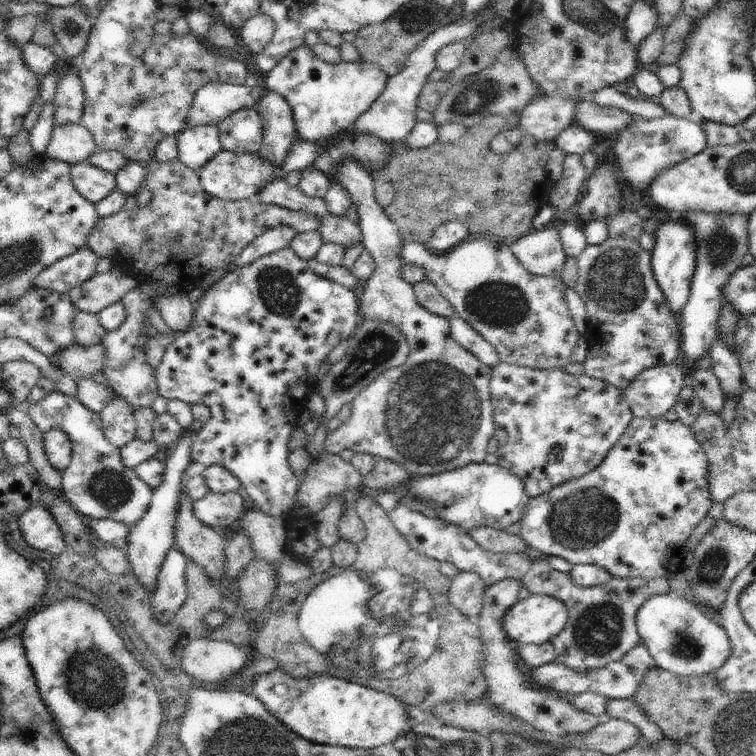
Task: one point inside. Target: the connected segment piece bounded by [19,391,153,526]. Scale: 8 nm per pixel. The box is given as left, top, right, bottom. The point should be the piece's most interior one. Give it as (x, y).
(96, 482)

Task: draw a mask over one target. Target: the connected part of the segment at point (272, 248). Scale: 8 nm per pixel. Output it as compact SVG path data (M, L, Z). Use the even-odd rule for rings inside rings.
M280 224L276 228L270 228L260 234L243 252L238 256L238 259L234 262L231 268L238 269L242 266L250 266L268 254L279 252L280 250L290 247L292 240L297 236L296 230L286 226L286 224Z

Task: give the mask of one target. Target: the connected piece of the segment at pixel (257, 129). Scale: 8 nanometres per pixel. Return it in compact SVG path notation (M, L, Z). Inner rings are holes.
M256 107L244 108L226 116L217 128L224 151L258 153L262 147L263 125Z

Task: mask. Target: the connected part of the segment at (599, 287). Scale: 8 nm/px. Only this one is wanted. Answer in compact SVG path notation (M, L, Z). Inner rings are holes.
M608 236L602 244L594 244L587 245L582 252L580 252L580 256L578 256L578 281L576 282L576 286L574 289L576 293L582 298L584 305L586 306L586 311L589 316L590 326L588 327L589 332L589 348L588 357L583 365L583 375L590 376L590 378L596 378L604 380L612 386L616 386L621 392L624 392L626 388L630 388L628 384L631 384L632 380L636 380L644 370L648 370L648 368L656 367L659 365L670 365L671 363L675 363L679 361L681 357L681 335L680 335L680 321L679 316L672 314L670 312L670 308L668 304L666 304L666 298L664 298L664 294L661 292L658 284L656 283L656 278L654 277L652 270L652 254L647 250L644 250L642 246L638 243L637 239L632 239L631 237L620 237L616 236L614 238Z

